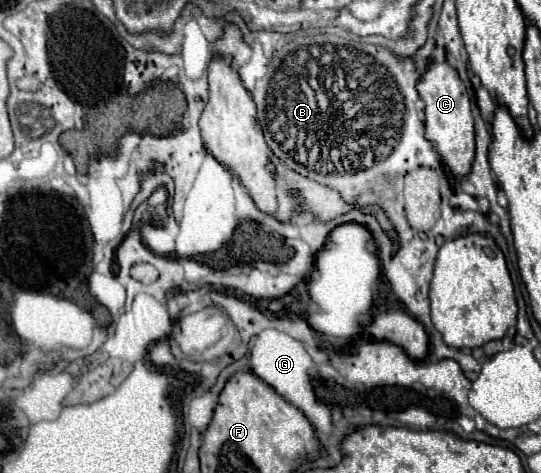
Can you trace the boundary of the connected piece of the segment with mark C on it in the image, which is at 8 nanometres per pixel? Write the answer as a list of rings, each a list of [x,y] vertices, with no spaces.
[[[429,61],[427,71],[417,81],[417,91],[425,101],[425,125],[427,139],[435,143],[435,149],[447,167],[447,171],[455,175],[467,175],[471,169],[473,153],[475,153],[475,129],[469,107],[469,95],[459,79],[457,71],[449,61]]]

